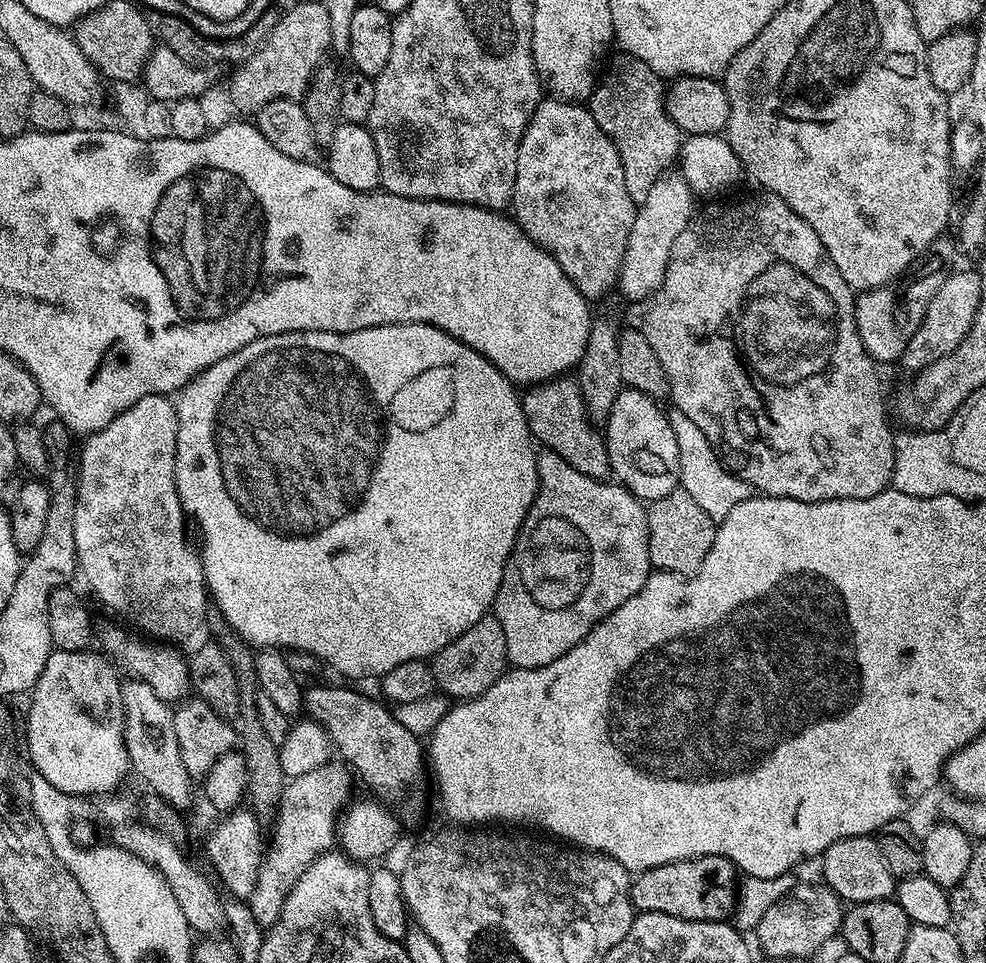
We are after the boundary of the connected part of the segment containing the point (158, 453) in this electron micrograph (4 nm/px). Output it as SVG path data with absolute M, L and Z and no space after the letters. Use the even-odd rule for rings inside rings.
M167 395L147 396L134 402L124 412L120 412L102 430L93 432L83 441L84 449L80 452L80 474L75 477L77 494L74 506L74 546L77 547L76 562L79 575L84 575L86 583L92 587L92 592L108 608L113 608L120 616L125 616L132 624L141 628L141 633L155 638L160 642L178 642L184 640L196 627L205 623L205 616L210 607L210 597L204 583L204 567L195 543L188 541L184 533L186 513L178 498L174 466L176 465L176 439L178 438L178 422L176 421L175 403Z

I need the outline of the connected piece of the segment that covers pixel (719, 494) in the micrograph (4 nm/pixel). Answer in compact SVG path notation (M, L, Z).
M672 410L668 412L668 421L672 423L674 438L678 438L678 458L680 459L680 482L679 487L694 498L702 506L702 510L708 512L709 518L714 521L722 521L738 502L748 499L750 486L741 480L739 476L728 471L724 466L724 461L718 455L717 449L713 448L707 438L686 418L686 414Z

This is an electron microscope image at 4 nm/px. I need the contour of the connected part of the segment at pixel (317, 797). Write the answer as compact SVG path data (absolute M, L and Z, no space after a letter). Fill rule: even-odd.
M329 762L318 766L318 770L291 777L281 790L279 807L274 813L276 833L272 841L271 838L267 841L258 870L258 882L254 882L254 890L246 898L249 909L261 926L271 926L280 917L290 890L294 890L294 882L298 882L298 878L302 878L309 866L322 853L329 851L337 839L338 817L354 796L353 773L343 763L340 764Z

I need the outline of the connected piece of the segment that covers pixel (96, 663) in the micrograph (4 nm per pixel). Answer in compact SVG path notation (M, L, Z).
M85 650L83 652L62 652L53 651L48 657L46 666L42 670L42 674L37 678L35 684L30 689L30 697L32 701L28 704L28 752L26 748L26 756L30 761L31 767L38 774L42 774L42 778L46 778L46 782L50 782L50 786L58 786L58 790L62 790L66 795L73 798L79 796L99 797L101 794L111 793L124 780L124 775L129 775L130 765L128 762L128 751L124 745L124 703L122 702L122 694L120 686L121 677L118 675L117 669L114 667L113 661L107 655L101 654L96 650Z

